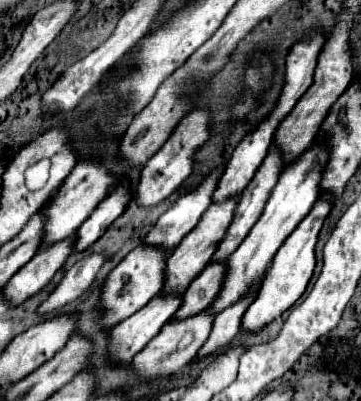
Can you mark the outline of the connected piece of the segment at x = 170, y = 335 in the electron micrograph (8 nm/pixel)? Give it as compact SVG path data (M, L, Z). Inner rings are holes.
M203 309L193 317L187 319L169 319L163 329L159 331L159 335L149 341L149 345L145 345L143 351L139 351L133 359L133 369L145 377L159 377L159 375L171 375L179 369L183 369L195 355L197 351L203 347L203 343L207 341L211 327L213 327L213 311L211 309Z

